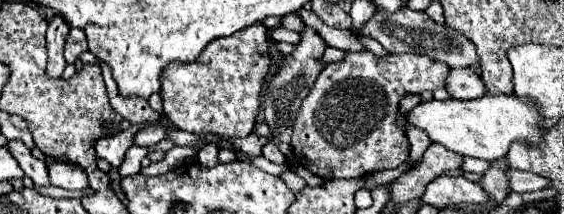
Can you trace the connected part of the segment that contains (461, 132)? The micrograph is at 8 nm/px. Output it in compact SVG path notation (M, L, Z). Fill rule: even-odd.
M517 95L511 97L479 97L471 101L421 101L417 107L413 107L405 121L421 131L427 133L431 143L439 143L463 157L477 157L487 161L503 159L509 151L509 145L519 139L529 145L539 145L543 129L539 127L539 113L535 109L527 109L523 101L519 101Z

